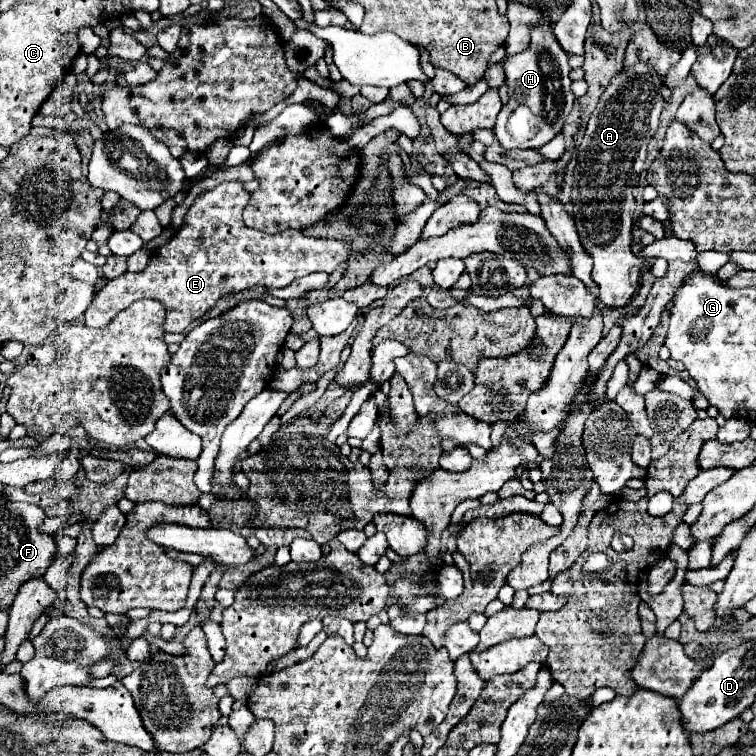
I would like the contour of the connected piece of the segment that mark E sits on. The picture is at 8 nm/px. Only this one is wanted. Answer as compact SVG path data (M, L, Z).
M222 182L212 190L204 190L198 194L184 216L184 224L178 234L170 238L160 250L156 250L150 258L150 264L142 272L124 272L122 276L108 280L106 286L94 294L90 308L86 310L86 326L102 328L106 326L118 312L128 308L134 300L154 298L166 308L166 332L186 334L222 296L250 290L254 286L264 288L284 288L292 280L308 276L312 272L332 274L340 264L344 264L350 256L350 246L346 240L328 240L328 238L308 238L300 230L284 230L276 234L264 234L260 230L252 230L242 220L242 210L250 200L250 192L242 182Z

